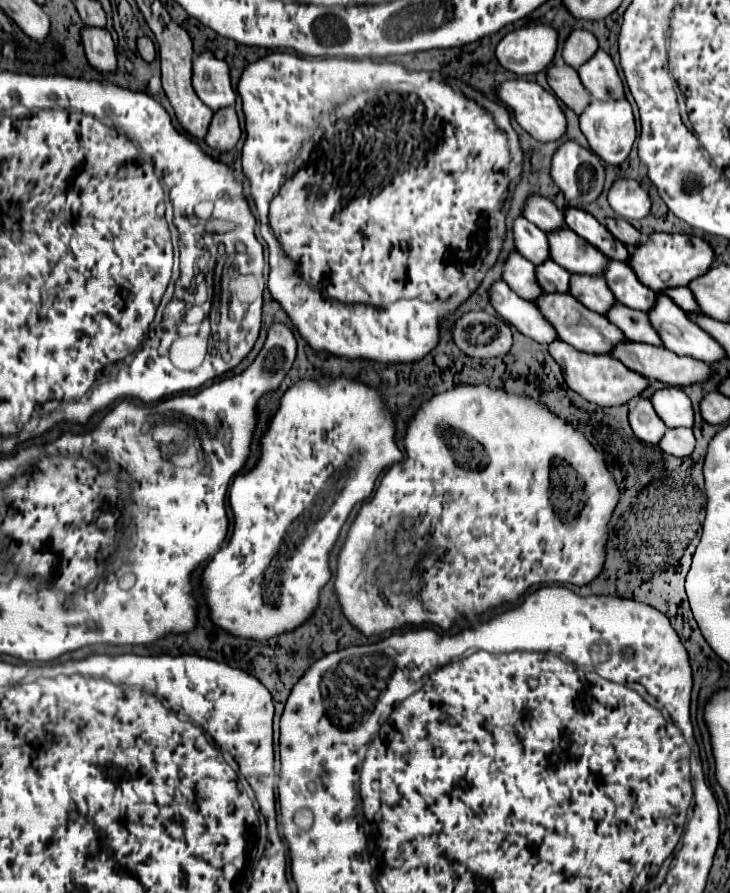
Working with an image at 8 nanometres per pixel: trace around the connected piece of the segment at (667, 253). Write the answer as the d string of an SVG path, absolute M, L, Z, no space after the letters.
M651 234L647 242L639 242L629 258L629 266L637 274L637 278L649 286L651 290L667 290L677 286L687 286L693 278L705 274L713 264L713 250L711 246L699 236L687 234Z

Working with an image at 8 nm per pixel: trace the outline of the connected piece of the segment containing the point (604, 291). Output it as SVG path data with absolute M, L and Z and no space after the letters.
M571 274L569 292L589 310L599 314L605 314L615 304L615 296L609 290L605 278L573 278Z

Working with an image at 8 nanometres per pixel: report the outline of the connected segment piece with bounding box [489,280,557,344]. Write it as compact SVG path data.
M497 280L489 288L489 300L495 312L511 326L515 326L523 336L533 338L539 344L549 344L557 338L555 328L541 318L539 310L517 296L503 280Z

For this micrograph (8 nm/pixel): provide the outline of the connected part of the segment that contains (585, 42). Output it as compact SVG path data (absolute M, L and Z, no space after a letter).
M573 30L569 34L569 38L565 40L563 44L563 50L561 50L561 56L563 60L573 66L573 68L579 68L581 64L585 64L595 52L597 52L597 38L587 32L587 30Z

